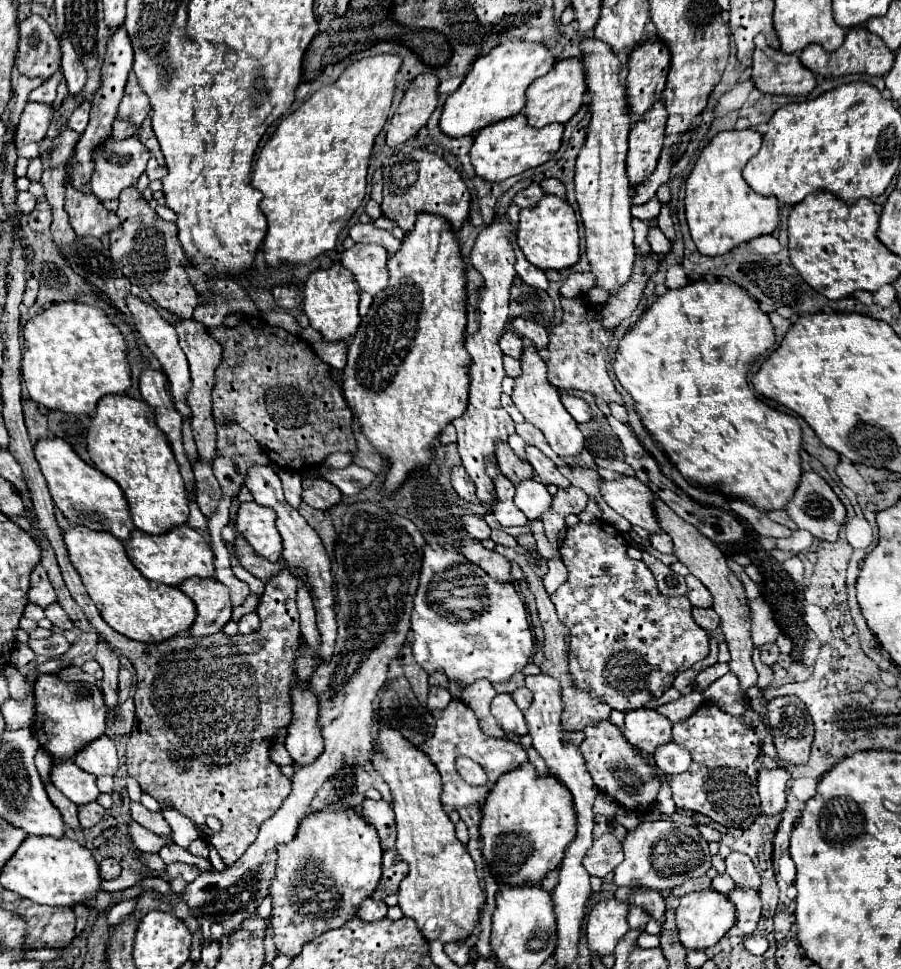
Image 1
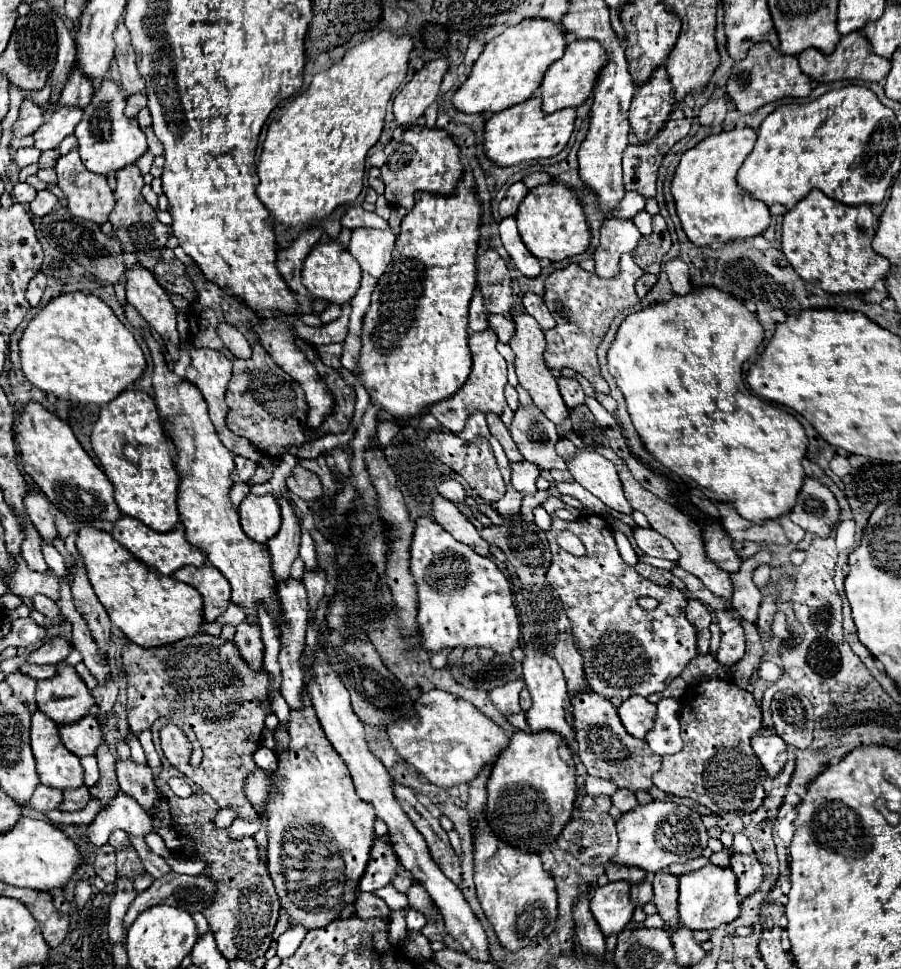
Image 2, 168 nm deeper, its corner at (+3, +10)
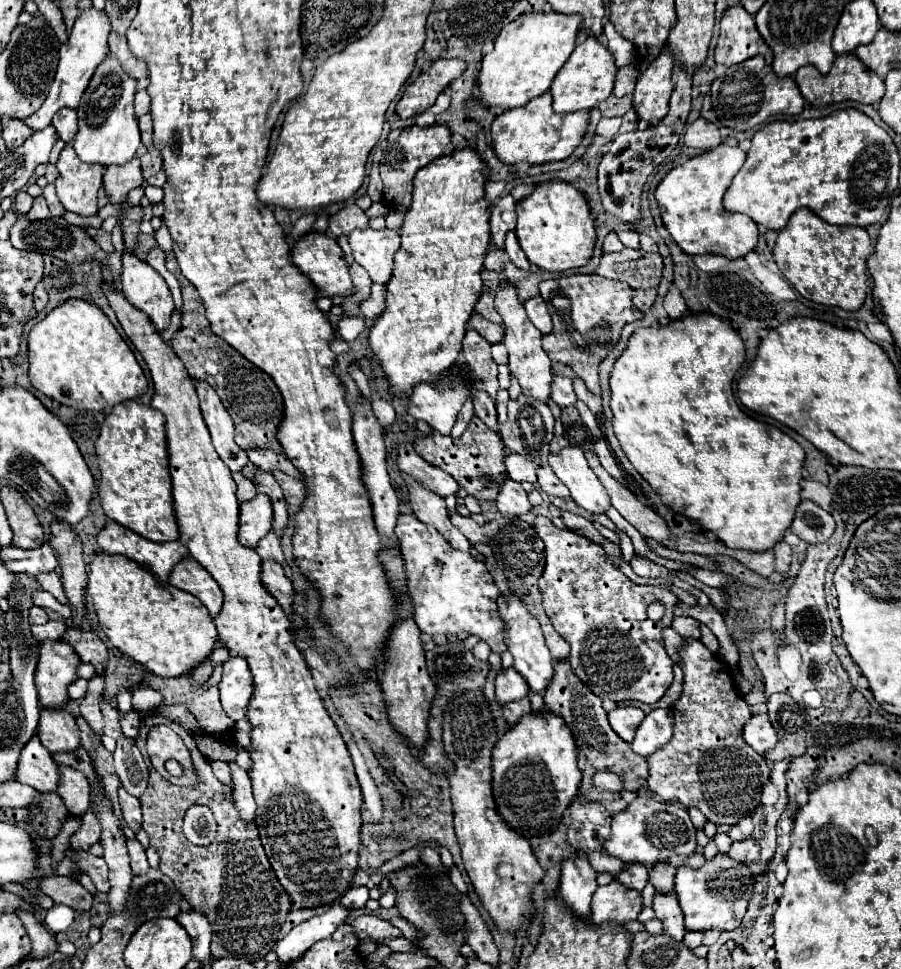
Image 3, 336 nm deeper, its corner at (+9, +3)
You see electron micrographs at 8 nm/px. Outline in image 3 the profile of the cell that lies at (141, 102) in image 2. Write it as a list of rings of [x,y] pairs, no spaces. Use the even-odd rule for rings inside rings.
[[[140,88],[134,96],[134,112],[136,116],[142,116],[142,114],[148,114],[148,106],[150,106],[150,98],[148,98],[148,92],[144,88]]]

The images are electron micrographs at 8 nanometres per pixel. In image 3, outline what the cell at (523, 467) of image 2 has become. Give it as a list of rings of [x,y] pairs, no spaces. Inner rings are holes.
[[[520,454],[506,456],[506,472],[516,482],[532,482],[536,484],[536,462],[528,462],[528,458],[520,458]]]

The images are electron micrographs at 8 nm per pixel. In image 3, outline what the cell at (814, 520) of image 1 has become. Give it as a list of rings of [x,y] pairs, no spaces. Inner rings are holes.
[[[802,500],[796,508],[796,516],[792,520],[790,530],[810,544],[826,542],[834,534],[834,518],[830,512],[822,510],[818,504],[810,500]]]

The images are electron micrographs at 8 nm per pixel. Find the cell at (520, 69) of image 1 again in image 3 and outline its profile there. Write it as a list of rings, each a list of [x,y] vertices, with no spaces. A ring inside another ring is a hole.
[[[530,14],[512,20],[504,26],[494,40],[494,50],[482,58],[482,66],[478,72],[476,88],[480,96],[476,102],[488,108],[518,108],[528,104],[532,98],[544,94],[556,72],[570,58],[576,34],[580,30],[580,16],[564,16],[564,14]]]

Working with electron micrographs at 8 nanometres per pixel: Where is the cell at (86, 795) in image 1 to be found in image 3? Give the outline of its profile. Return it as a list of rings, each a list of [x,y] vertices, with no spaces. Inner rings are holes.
[[[34,734],[20,754],[16,780],[36,788],[38,792],[54,792],[60,782],[60,766],[52,754],[44,750],[40,738]]]

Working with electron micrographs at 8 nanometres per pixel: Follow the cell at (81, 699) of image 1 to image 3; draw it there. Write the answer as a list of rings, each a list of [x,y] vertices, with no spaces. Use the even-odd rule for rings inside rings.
[[[44,640],[40,644],[40,658],[36,666],[36,688],[38,702],[42,708],[64,710],[70,696],[68,684],[74,682],[76,666],[80,658],[62,640]]]

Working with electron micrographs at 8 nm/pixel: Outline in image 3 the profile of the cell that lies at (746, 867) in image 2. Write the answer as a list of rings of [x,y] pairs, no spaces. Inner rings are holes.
[[[754,838],[742,840],[742,842],[734,842],[728,856],[744,866],[754,866],[760,860],[760,846]]]

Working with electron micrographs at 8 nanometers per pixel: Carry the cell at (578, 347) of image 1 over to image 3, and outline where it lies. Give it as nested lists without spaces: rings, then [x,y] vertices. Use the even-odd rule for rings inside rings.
[[[574,274],[544,280],[540,284],[540,296],[544,298],[554,322],[552,332],[542,336],[542,346],[548,358],[570,366],[592,394],[600,394],[600,360],[612,350],[610,344],[618,342],[622,326],[642,318],[642,312],[632,304],[632,288],[626,282],[608,280],[596,274]]]

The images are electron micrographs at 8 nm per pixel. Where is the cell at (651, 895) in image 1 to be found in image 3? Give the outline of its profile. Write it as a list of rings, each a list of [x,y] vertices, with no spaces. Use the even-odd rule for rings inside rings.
[[[598,850],[596,854],[586,854],[588,856],[588,862],[590,866],[596,870],[596,872],[606,872],[606,874],[612,874],[612,876],[618,876],[624,868],[624,864],[616,858],[612,858],[610,854],[606,854],[606,850]]]

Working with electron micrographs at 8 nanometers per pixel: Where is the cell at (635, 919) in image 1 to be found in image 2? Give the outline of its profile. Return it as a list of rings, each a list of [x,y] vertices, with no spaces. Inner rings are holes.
[[[644,879],[638,885],[632,885],[632,899],[636,905],[646,905],[648,901],[652,901],[652,881]]]

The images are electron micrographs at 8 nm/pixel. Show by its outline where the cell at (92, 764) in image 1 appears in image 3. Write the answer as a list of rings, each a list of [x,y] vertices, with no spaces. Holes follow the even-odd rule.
[[[40,710],[38,736],[40,742],[50,752],[72,752],[80,746],[80,730],[76,718],[70,712],[52,714],[50,710]]]

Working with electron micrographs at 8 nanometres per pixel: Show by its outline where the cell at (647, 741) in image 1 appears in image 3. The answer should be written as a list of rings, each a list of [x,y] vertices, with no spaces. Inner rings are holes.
[[[618,706],[616,710],[608,712],[608,722],[612,726],[612,730],[624,740],[624,742],[632,742],[640,722],[644,720],[644,712],[636,706]]]

